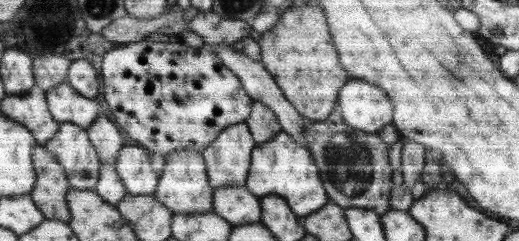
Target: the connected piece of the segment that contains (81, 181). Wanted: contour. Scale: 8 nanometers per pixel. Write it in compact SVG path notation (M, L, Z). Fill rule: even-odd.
M64 122L59 126L59 131L50 141L43 143L56 159L63 164L68 177L70 177L70 187L75 190L93 190L98 181L100 161L98 161L98 152L94 151L94 145L91 143L90 134L86 129L78 124Z

